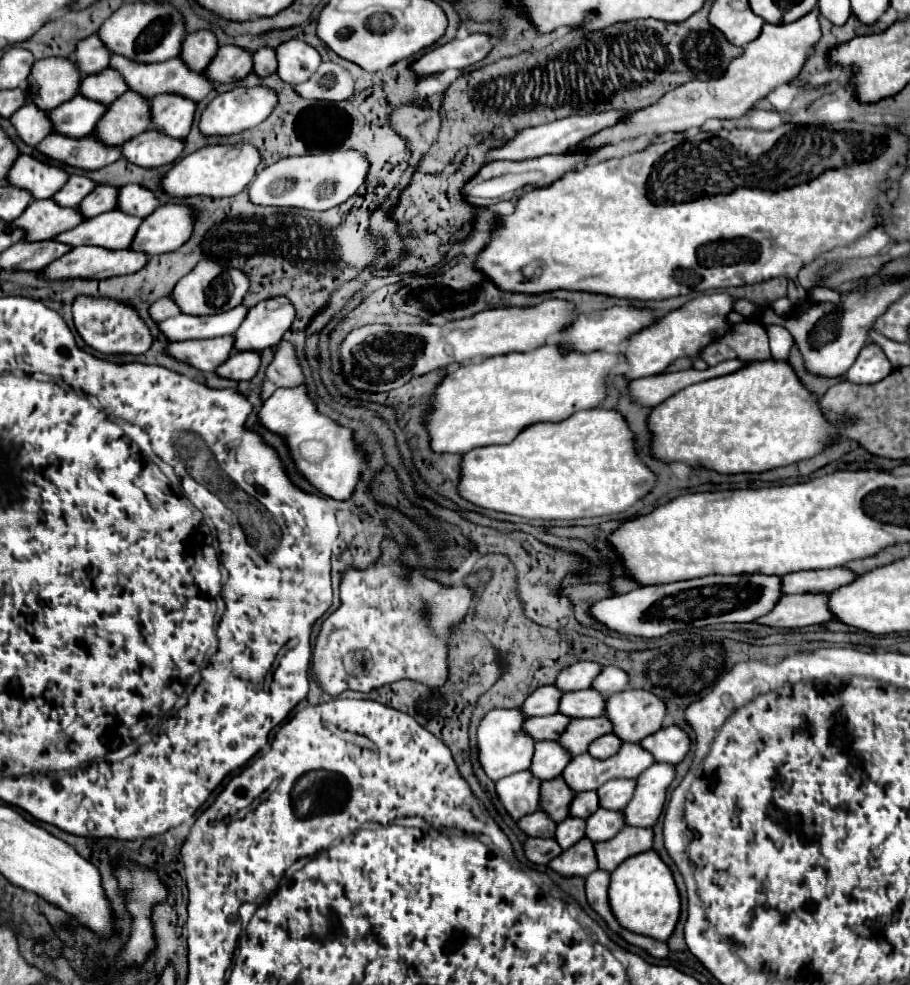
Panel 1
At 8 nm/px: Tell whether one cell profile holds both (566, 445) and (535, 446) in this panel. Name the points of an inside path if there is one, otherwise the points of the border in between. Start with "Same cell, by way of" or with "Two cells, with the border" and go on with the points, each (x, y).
Same cell, by way of (550, 450)

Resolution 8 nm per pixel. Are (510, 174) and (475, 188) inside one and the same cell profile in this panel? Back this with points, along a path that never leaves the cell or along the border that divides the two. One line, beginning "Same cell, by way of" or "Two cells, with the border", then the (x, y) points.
Same cell, by way of (510, 176)

